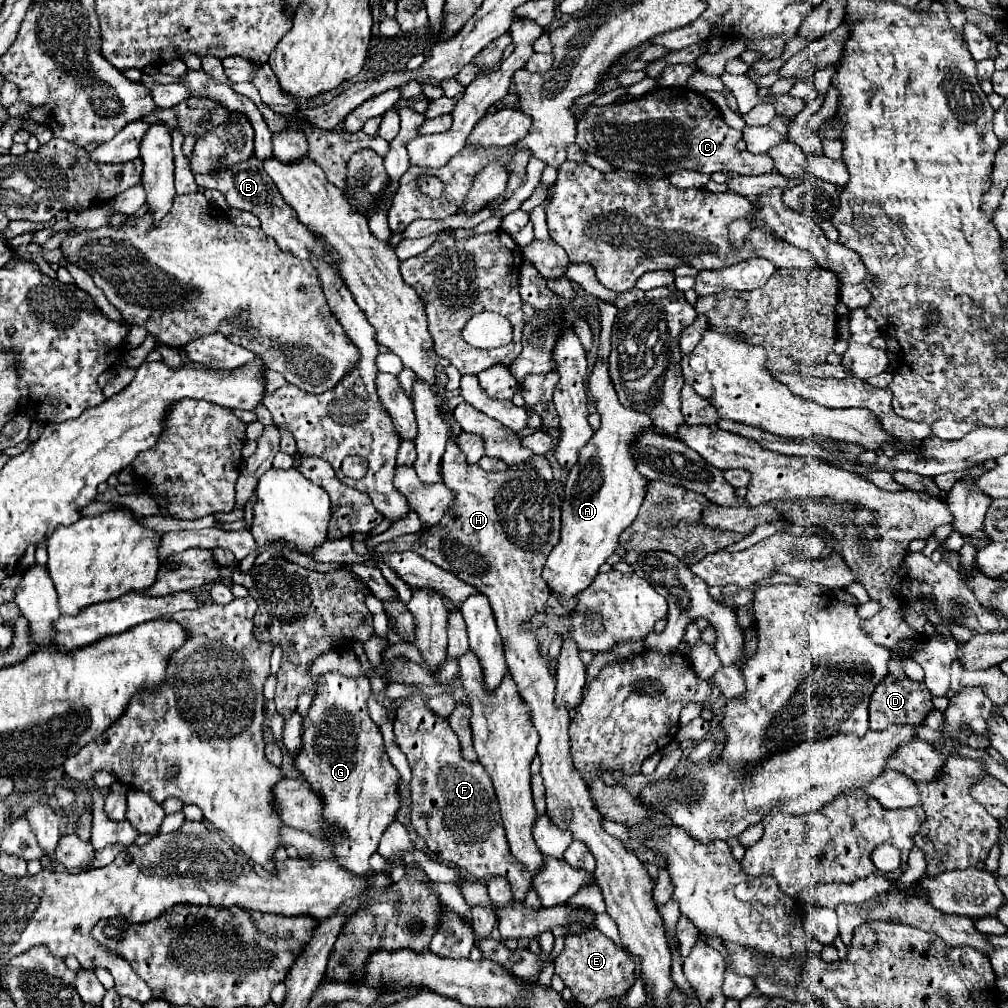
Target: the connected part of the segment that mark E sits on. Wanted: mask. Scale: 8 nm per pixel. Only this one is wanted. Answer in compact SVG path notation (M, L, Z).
M599 929L569 935L565 939L563 953L555 959L555 973L571 991L575 991L575 999L581 1007L591 1007L597 1001L611 1001L621 997L635 983L635 963L631 955L605 937Z

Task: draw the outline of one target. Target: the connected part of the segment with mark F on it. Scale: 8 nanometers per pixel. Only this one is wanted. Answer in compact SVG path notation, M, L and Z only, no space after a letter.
M411 693L397 709L393 723L395 739L407 755L413 771L411 779L411 823L435 853L439 863L449 863L465 869L475 879L503 875L513 891L515 901L523 901L531 887L529 873L509 855L505 831L501 831L501 815L489 773L481 763L461 755L459 739L447 719L435 715L427 707L427 695Z

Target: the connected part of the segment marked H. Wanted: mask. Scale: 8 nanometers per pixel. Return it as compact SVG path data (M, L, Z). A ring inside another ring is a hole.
M455 437L447 443L447 451L443 455L443 483L453 487L457 493L457 501L449 509L449 515L445 515L441 519L441 523L437 527L433 527L431 531L419 533L419 535L395 537L387 543L377 545L373 549L373 553L395 553L395 551L407 551L409 549L413 553L419 553L427 561L439 565L441 569L451 571L457 579L461 579L463 583L475 587L477 591L481 591L483 595L489 597L495 619L497 619L499 633L503 637L509 673L517 681L519 693L525 699L525 703L529 705L531 715L533 715L531 721L539 733L537 755L541 759L541 775L543 775L545 787L547 787L547 817L559 829L571 831L573 839L587 843L587 847L591 849L591 853L597 861L595 875L597 875L597 885L599 885L603 899L605 899L605 905L607 905L607 915L617 923L625 949L641 959L641 973L647 979L647 995L651 997L653 1007L669 1007L671 1005L669 995L677 985L671 977L671 949L669 949L667 937L665 937L665 927L663 927L663 921L661 921L661 917L655 909L655 903L653 903L655 883L647 875L643 863L633 853L629 853L619 839L611 837L601 827L601 823L599 823L601 815L593 807L593 801L589 799L587 783L583 783L583 779L577 773L575 763L573 763L571 741L569 741L569 733L567 733L569 731L569 713L567 713L565 705L555 703L555 685L557 685L555 673L551 671L549 663L543 657L541 643L537 639L537 631L535 629L523 629L523 625L531 623L531 619L537 613L545 611L545 603L547 603L549 593L551 593L545 579L541 577L541 569L545 565L545 559L549 557L549 551L559 543L559 531L561 531L559 491L553 483L547 483L537 473L519 473L519 471L501 471L501 473L489 471L487 473L479 465L467 465L465 457L461 455L461 451L455 445Z

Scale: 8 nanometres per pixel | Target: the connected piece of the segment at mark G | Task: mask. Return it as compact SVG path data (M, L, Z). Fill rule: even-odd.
M325 673L303 717L303 747L295 757L297 771L323 801L323 839L333 847L333 861L355 877L371 871L369 857L401 803L401 777L385 753L379 727L367 713L369 691L367 679Z

